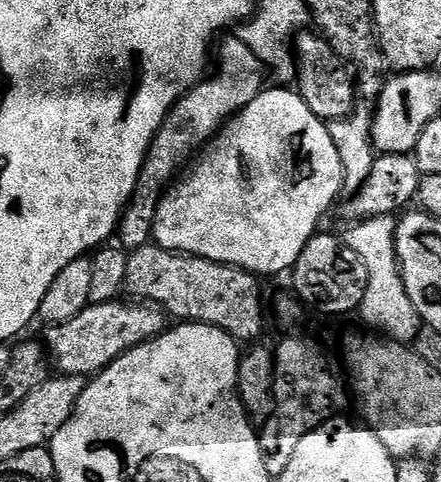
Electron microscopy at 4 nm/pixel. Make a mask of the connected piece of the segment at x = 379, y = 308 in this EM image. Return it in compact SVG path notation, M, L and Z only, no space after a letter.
M391 219L365 220L357 223L350 237L352 249L362 253L368 267L368 285L366 298L361 302L359 311L364 312L366 319L385 328L391 339L396 342L409 342L422 329L422 321L416 312L414 302L404 289L404 279L400 277L400 265L396 262L396 250L393 247L394 224Z

